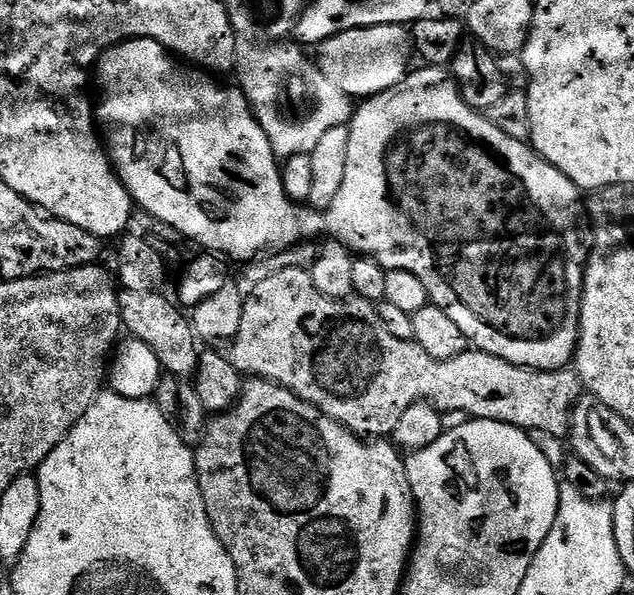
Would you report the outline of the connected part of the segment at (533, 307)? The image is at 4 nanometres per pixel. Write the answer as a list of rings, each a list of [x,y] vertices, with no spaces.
[[[150,37],[126,39],[119,45],[112,45],[107,52],[101,54],[101,60],[95,66],[96,80],[97,77],[101,80],[101,105],[99,101],[95,109],[95,117],[99,122],[100,132],[107,142],[111,164],[134,202],[142,210],[150,212],[157,219],[175,227],[182,238],[190,237],[191,240],[198,241],[202,245],[200,247],[202,250],[216,253],[225,259],[234,257],[237,261],[245,261],[248,257],[263,252],[264,249],[284,251],[290,247],[300,246],[302,244],[300,241],[305,241],[308,237],[321,237],[326,233],[321,238],[326,237],[338,241],[354,254],[372,258],[385,270],[425,275],[431,269],[432,275],[437,280],[446,281],[449,284],[454,299],[461,304],[462,316],[460,315],[460,318],[465,320],[473,316],[477,320],[474,325],[462,324],[462,331],[463,335],[484,353],[507,355],[511,363],[528,369],[564,369],[574,360],[581,340],[581,292],[585,289],[585,267],[591,260],[591,245],[587,240],[587,229],[586,226],[585,229],[581,226],[581,217],[583,221],[582,190],[578,189],[574,181],[567,179],[563,171],[547,163],[526,142],[504,134],[495,123],[488,120],[484,112],[476,113],[465,102],[466,94],[459,88],[458,82],[453,79],[445,81],[444,68],[421,68],[423,69],[414,68],[407,72],[398,85],[356,106],[356,113],[347,126],[349,130],[347,175],[343,175],[343,187],[339,187],[339,195],[335,195],[335,199],[323,212],[305,203],[296,205],[285,194],[285,181],[281,178],[280,167],[277,166],[279,158],[273,152],[269,136],[257,122],[253,106],[249,104],[244,91],[236,84],[224,85],[221,82],[224,80],[200,68],[182,63],[155,39]]]

